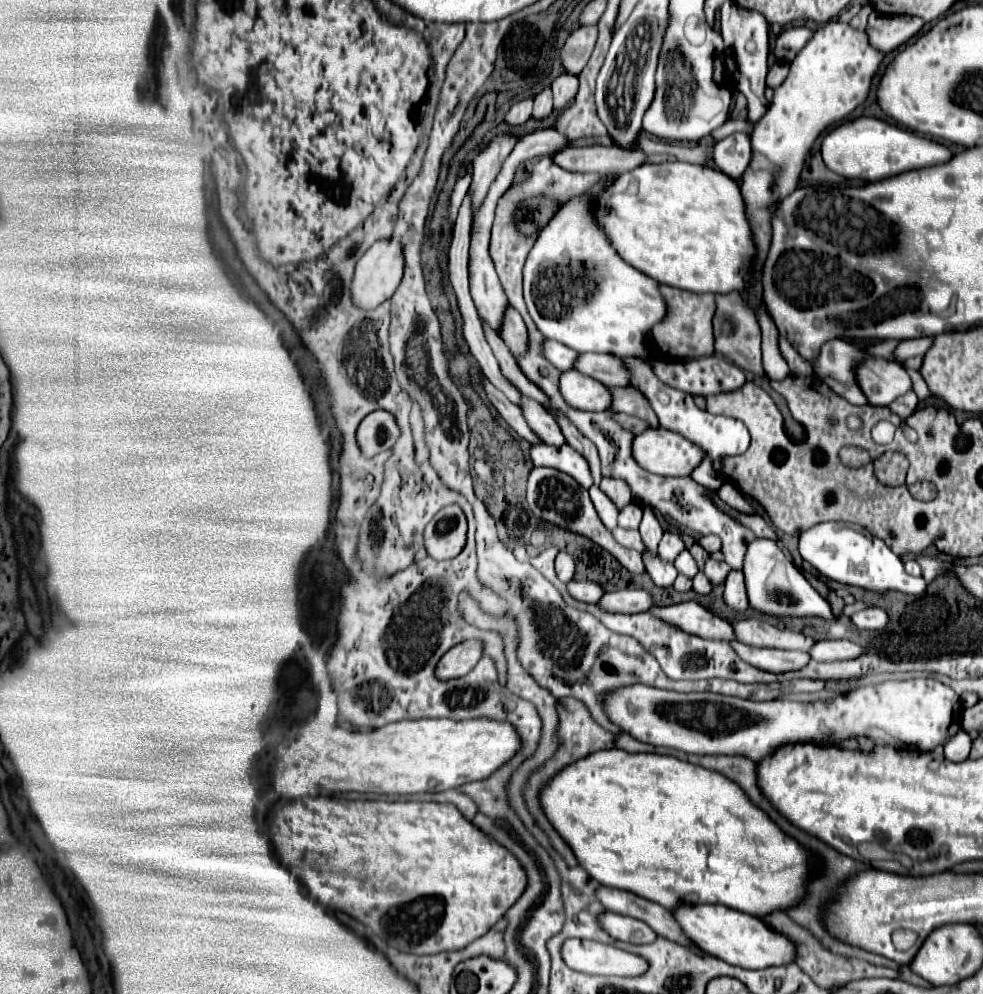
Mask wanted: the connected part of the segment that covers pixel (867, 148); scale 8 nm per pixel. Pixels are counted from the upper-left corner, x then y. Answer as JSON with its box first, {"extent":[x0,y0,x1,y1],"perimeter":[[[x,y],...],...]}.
{"extent":[824,117,952,181],"perimeter":[[[858,117],[854,121],[848,121],[830,131],[824,139],[826,167],[846,179],[882,181],[904,171],[940,165],[948,159],[952,159],[952,151],[946,149],[942,143],[898,129],[896,125],[890,125],[876,117]]]}

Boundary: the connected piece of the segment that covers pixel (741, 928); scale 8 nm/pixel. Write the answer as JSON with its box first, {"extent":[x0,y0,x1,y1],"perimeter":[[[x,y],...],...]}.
{"extent":[674,905,796,969],"perimeter":[[[694,905],[694,907],[680,907],[674,911],[678,917],[680,927],[684,933],[708,955],[714,955],[730,965],[742,969],[766,969],[766,967],[780,967],[796,961],[796,947],[784,935],[770,929],[762,919],[752,915],[722,907],[722,905]]]}

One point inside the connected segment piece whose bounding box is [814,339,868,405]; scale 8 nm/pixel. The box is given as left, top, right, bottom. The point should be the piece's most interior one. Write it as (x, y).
(832, 364)

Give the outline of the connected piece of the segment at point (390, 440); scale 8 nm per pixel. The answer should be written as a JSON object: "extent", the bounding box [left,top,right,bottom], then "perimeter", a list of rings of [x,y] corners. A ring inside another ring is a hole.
{"extent":[358,409,400,457],"perimeter":[[[382,409],[366,415],[358,427],[358,445],[366,457],[374,457],[384,449],[392,449],[398,437],[400,429],[394,415]]]}

